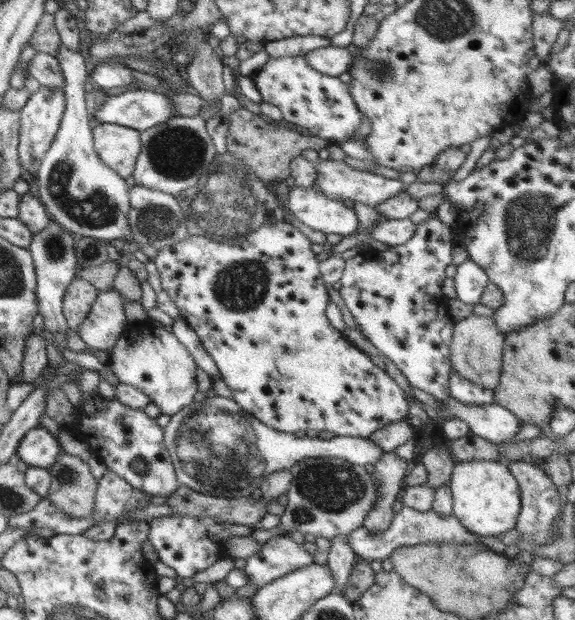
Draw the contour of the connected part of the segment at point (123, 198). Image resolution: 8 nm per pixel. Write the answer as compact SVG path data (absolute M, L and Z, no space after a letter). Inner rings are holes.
M61 45L55 54L65 85L65 111L50 148L45 152L36 172L38 199L46 207L47 215L75 238L90 237L106 241L134 243L133 229L127 221L130 210L129 189L125 179L100 160L93 145L91 114L85 101L84 84L88 78L82 55Z

